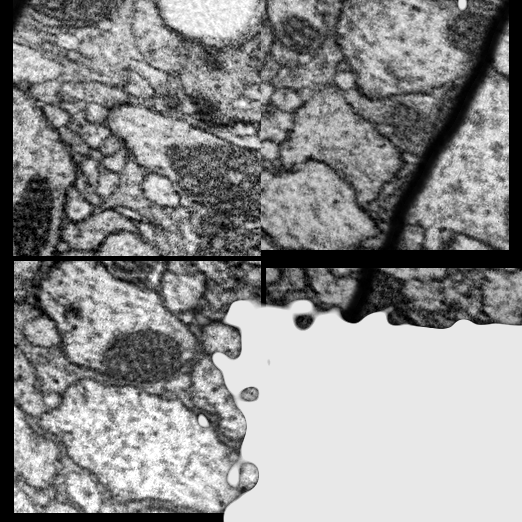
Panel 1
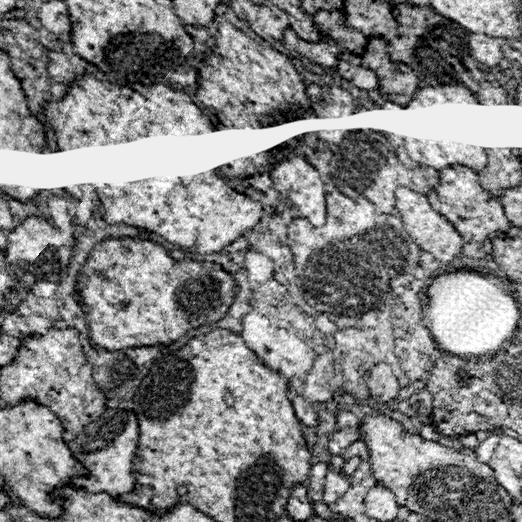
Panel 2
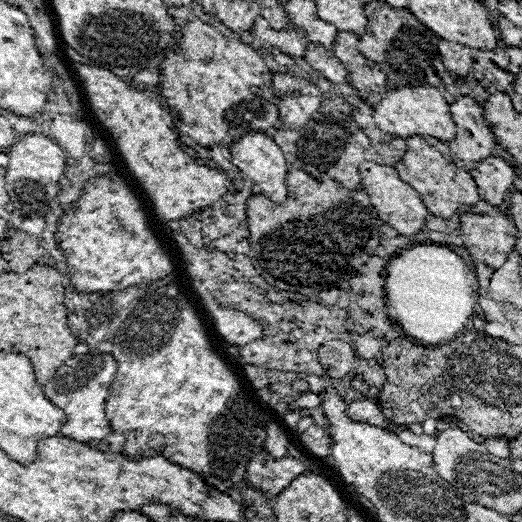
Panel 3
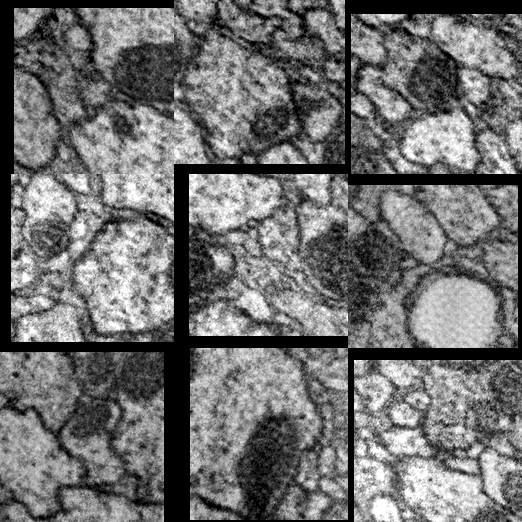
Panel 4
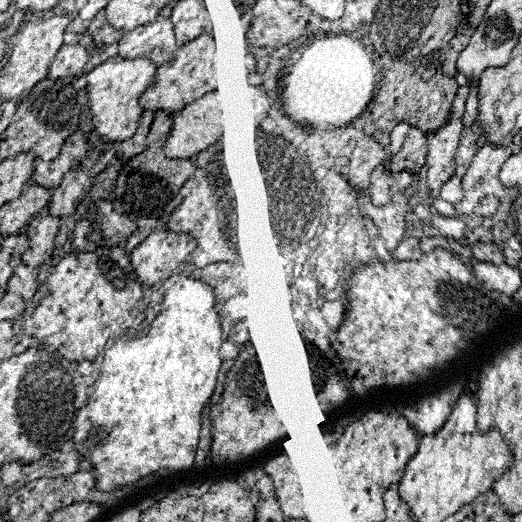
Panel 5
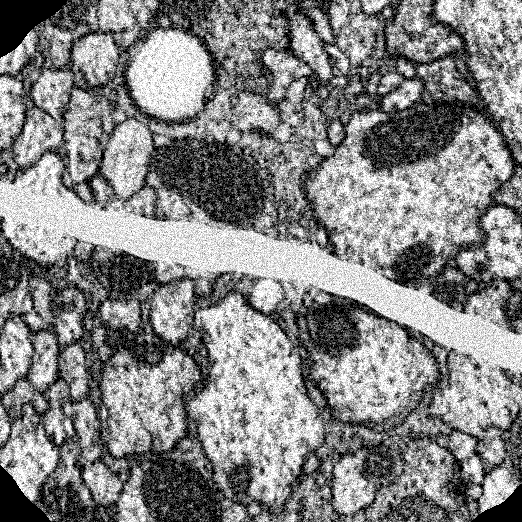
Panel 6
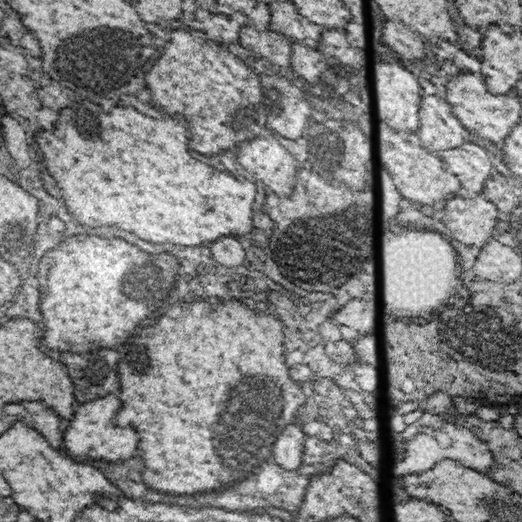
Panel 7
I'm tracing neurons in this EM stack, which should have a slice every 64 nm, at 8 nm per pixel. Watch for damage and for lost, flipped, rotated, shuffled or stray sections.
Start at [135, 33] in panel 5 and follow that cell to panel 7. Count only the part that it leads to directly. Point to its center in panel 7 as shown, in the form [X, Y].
[440, 131]

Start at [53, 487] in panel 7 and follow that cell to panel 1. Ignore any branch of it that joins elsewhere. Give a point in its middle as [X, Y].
[311, 208]

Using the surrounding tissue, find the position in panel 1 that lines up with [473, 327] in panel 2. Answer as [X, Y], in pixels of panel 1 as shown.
[211, 10]

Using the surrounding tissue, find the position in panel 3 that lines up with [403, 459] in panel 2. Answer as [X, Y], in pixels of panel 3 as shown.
[350, 437]

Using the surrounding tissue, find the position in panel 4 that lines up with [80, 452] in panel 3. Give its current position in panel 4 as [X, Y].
[94, 500]

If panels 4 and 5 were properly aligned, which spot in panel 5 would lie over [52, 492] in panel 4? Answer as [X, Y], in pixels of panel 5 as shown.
[480, 447]

